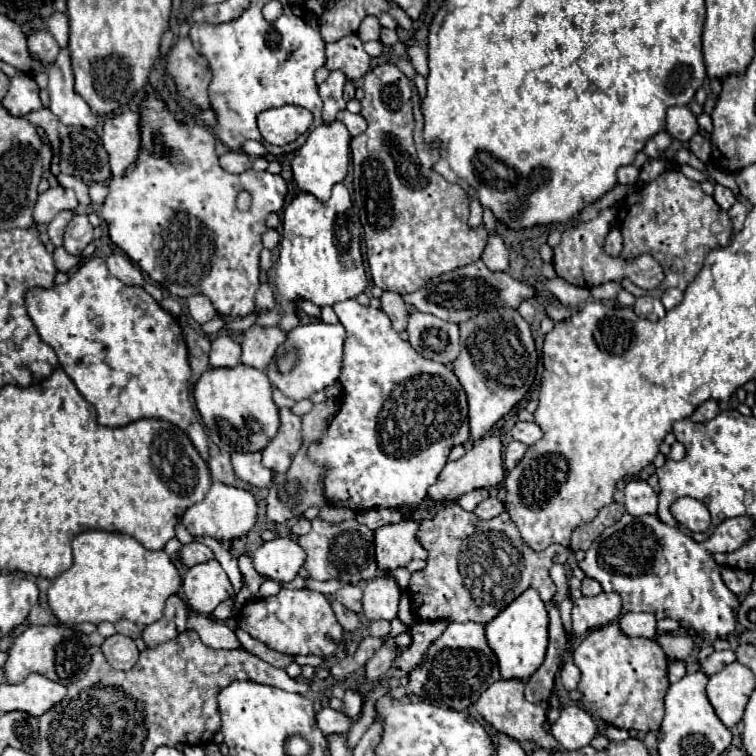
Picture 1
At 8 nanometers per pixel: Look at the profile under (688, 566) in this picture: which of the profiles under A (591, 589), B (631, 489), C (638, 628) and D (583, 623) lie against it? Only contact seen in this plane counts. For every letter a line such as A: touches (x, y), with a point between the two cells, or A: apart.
A: touches (596, 581)
B: touches (640, 515)
C: touches (642, 611)
D: touches (616, 593)

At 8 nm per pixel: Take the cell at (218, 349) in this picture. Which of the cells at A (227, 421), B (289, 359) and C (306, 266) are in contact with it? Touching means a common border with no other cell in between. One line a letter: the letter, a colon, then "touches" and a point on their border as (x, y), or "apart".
A: touches (225, 367)
B: apart
C: apart

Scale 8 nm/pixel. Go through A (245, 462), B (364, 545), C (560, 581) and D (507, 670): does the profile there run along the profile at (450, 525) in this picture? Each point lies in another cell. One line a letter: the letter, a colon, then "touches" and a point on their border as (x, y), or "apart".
A: apart
B: apart
C: touches (552, 579)
D: touches (516, 597)

